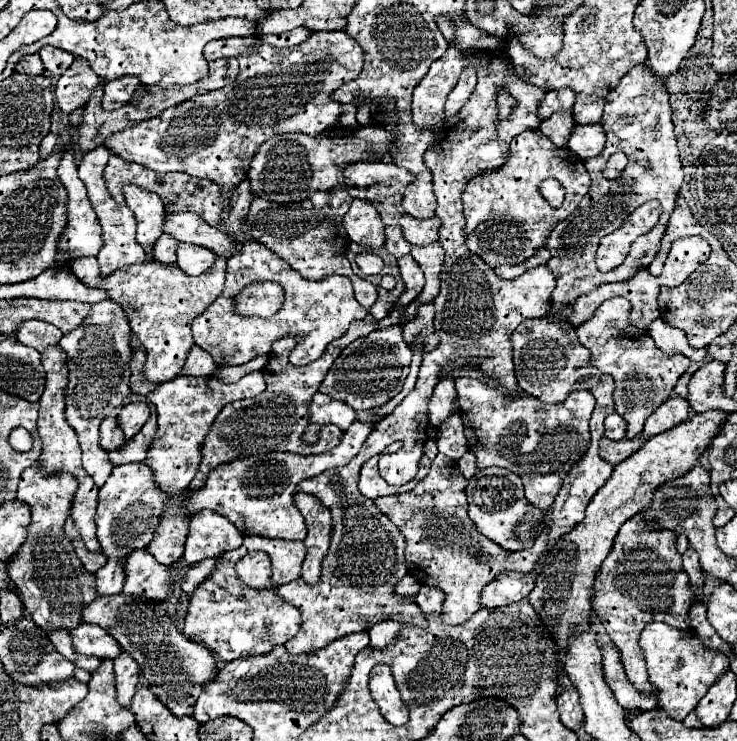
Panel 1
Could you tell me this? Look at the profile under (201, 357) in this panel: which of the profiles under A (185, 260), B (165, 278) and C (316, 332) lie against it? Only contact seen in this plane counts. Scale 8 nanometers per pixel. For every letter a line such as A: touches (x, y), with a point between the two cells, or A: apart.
A: apart
B: touches (185, 359)
C: touches (208, 353)

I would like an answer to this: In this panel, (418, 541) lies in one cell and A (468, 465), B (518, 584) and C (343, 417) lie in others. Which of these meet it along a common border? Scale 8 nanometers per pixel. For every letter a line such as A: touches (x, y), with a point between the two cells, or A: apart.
A: touches (460, 472)
B: touches (498, 575)
C: apart

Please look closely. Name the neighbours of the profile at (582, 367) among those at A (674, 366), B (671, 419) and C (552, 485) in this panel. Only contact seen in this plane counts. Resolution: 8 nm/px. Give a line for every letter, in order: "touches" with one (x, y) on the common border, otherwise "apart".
A: touches (588, 351)
B: apart
C: touches (551, 403)

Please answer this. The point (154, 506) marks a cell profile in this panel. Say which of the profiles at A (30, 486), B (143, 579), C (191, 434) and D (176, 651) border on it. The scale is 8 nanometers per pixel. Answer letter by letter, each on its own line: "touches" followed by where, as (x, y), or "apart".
A: touches (95, 585)
B: touches (124, 565)
C: touches (153, 480)
D: touches (110, 595)

